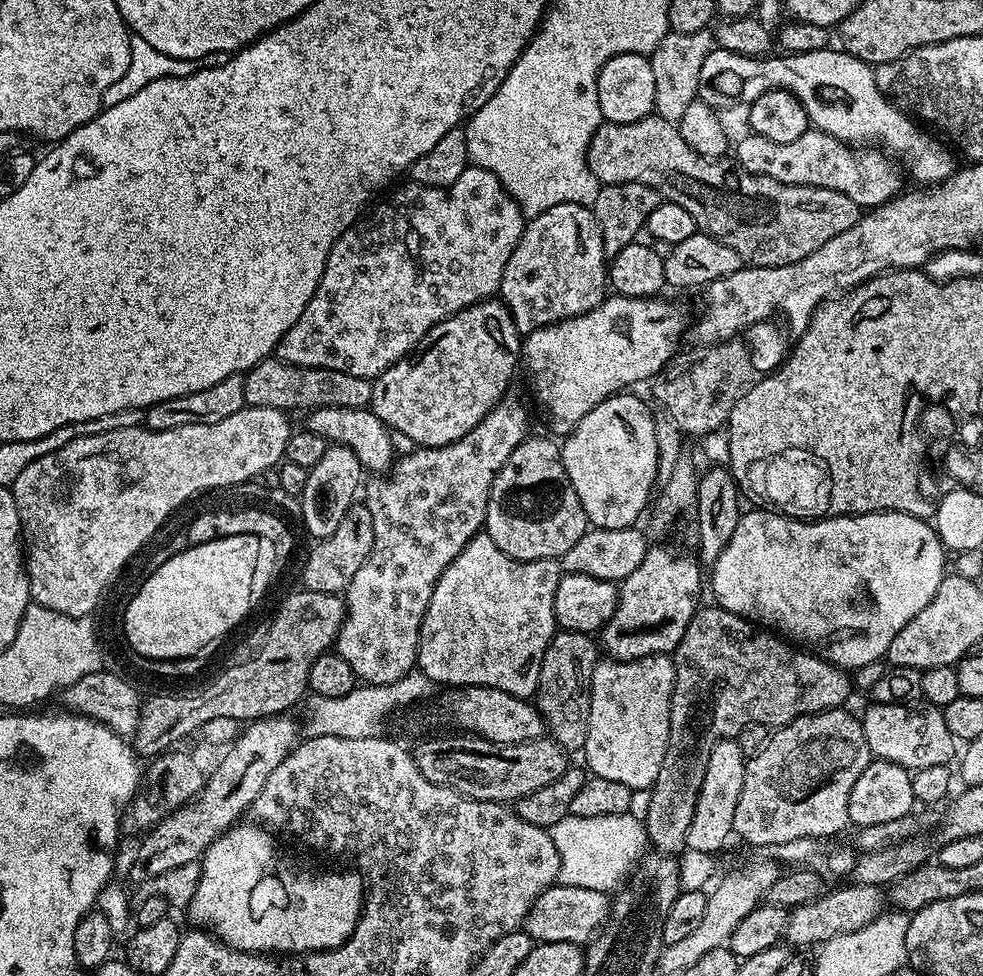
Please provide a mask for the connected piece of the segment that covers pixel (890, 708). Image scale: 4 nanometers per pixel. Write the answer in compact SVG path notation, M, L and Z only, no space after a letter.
M927 702L919 706L911 704L877 704L869 703L869 708L862 715L866 742L873 757L898 766L915 770L922 766L951 765L957 759L958 741L946 727L944 710Z

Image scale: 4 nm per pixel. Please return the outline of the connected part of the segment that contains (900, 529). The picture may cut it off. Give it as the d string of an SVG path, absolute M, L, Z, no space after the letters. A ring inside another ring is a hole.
M775 510L767 511L745 511L740 517L738 527L734 529L734 534L730 537L726 550L722 550L722 554L718 554L718 558L710 566L712 596L716 599L713 601L719 607L738 614L743 620L751 620L757 626L771 626L781 637L787 638L793 645L803 646L809 653L829 660L831 664L836 664L845 670L855 670L865 666L866 663L885 659L890 642L894 642L894 638L900 633L902 626L906 626L906 622L910 622L910 618L914 618L914 614L918 614L918 610L922 610L922 606L926 606L926 602L930 602L930 598L934 598L938 586L944 581L946 547L940 540L935 527L929 521L927 524L926 521L911 516L911 511L837 514L814 520L798 520Z

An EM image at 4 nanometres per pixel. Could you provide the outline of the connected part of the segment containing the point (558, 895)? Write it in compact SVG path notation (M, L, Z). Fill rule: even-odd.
M555 883L546 889L532 904L522 928L541 944L550 942L570 942L571 944L587 945L605 925L609 917L610 900L598 890L582 889L580 886Z

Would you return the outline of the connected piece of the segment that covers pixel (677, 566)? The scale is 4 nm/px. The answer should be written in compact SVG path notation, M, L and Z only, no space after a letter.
M649 547L646 558L642 558L642 566L634 570L625 580L618 584L618 602L610 622L604 625L602 648L613 660L641 660L647 656L663 656L675 653L682 642L682 634L686 634L686 626L690 626L690 618L694 618L700 600L700 568L695 559L679 556L672 548Z

